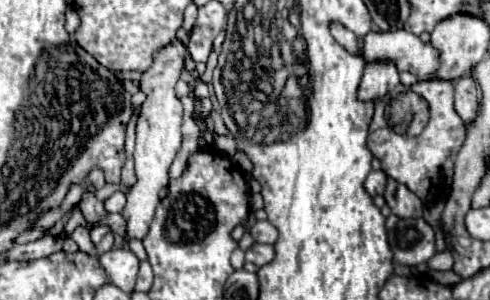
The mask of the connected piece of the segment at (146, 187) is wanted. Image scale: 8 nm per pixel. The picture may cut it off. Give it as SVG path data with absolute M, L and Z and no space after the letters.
M173 40L157 54L153 54L153 64L143 72L139 80L141 92L145 92L145 102L141 106L141 114L137 120L137 142L135 142L135 172L137 182L131 186L127 194L127 206L123 208L123 218L127 220L125 240L143 240L149 232L149 224L153 220L155 206L159 204L159 192L169 182L169 166L175 160L181 148L181 116L183 106L175 94L175 84L181 80L185 72L185 58L189 56L185 44L181 40Z

